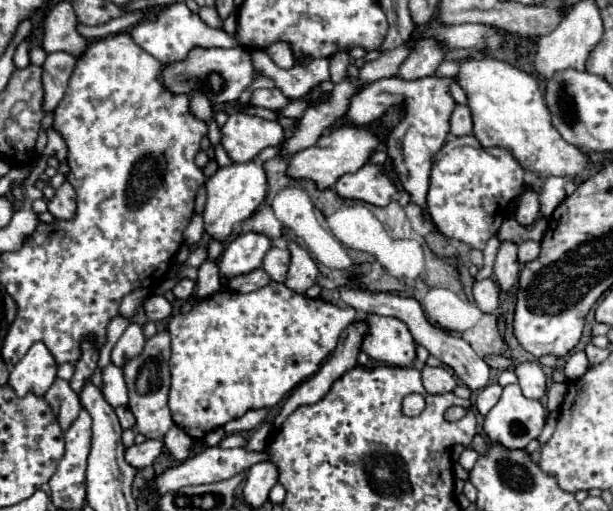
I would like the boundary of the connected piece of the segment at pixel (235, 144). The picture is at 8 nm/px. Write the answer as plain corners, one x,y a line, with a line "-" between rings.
242,112
232,114
220,132
222,146
232,162
250,162
264,148
280,146
284,140
284,128
276,120
264,120

